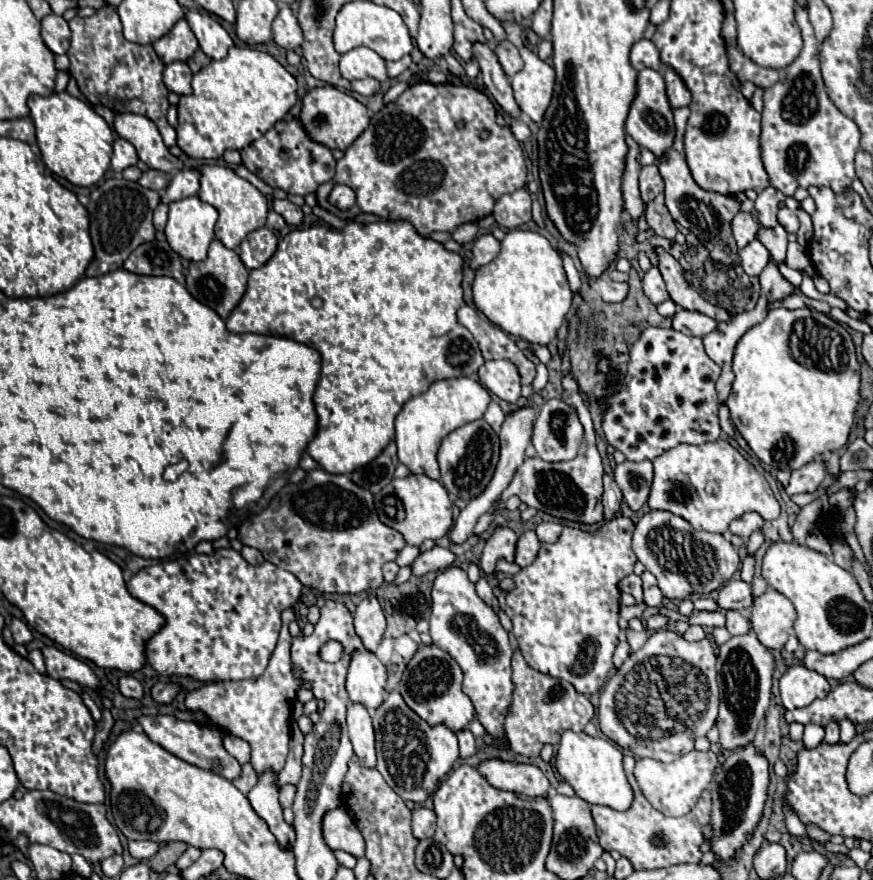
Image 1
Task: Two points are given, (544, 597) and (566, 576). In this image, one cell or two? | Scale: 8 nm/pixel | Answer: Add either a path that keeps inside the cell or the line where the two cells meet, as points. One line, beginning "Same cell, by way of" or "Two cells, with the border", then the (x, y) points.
Same cell, by way of (546, 579)

